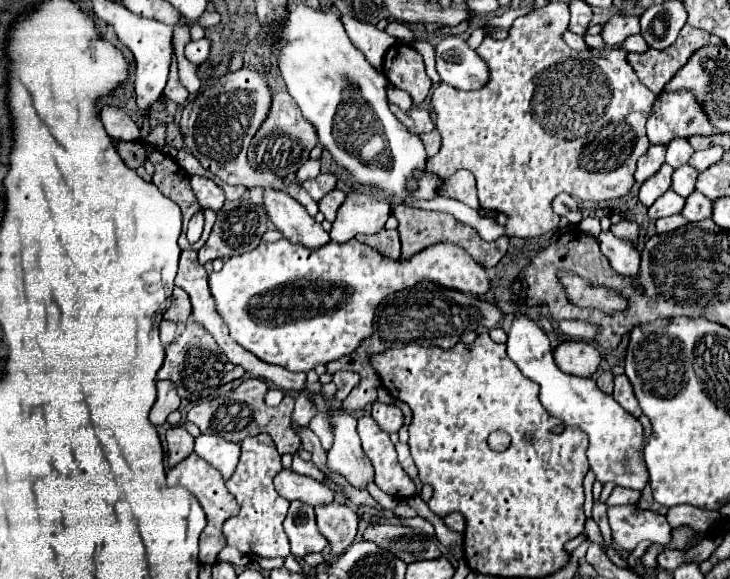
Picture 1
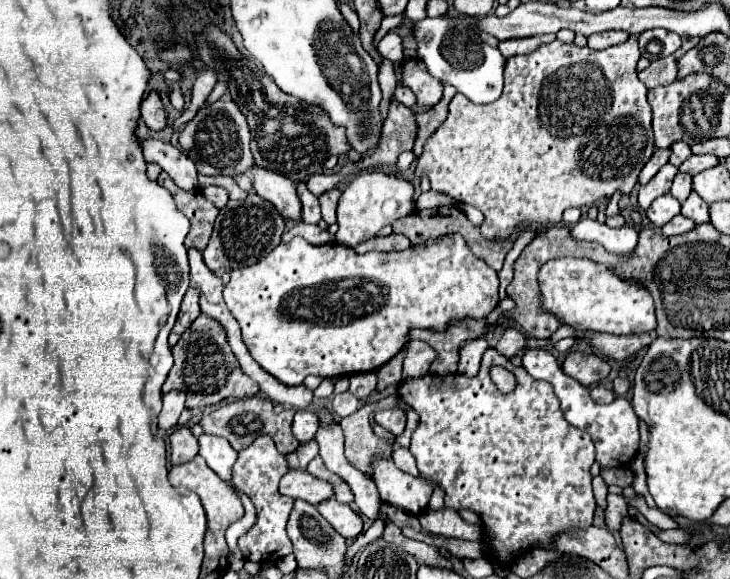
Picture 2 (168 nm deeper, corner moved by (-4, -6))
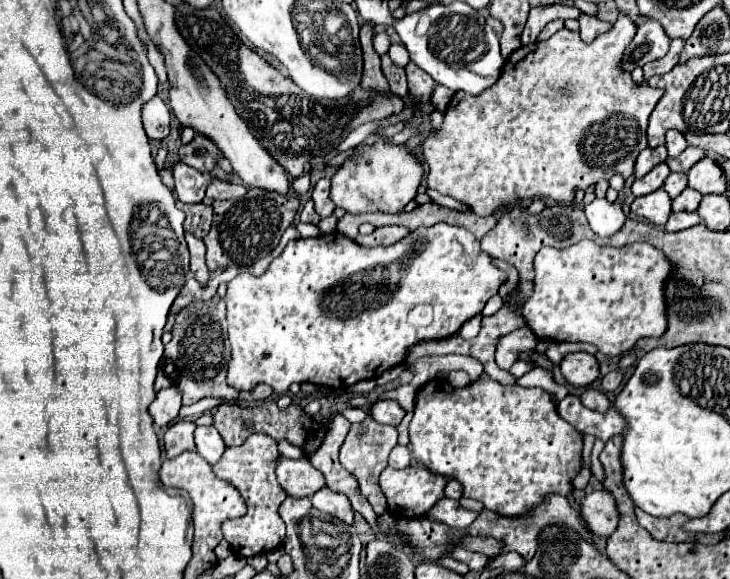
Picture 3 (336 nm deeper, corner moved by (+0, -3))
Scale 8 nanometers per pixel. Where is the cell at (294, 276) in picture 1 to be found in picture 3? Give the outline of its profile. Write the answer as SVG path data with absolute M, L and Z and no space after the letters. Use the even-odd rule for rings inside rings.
M438 223L432 227L420 227L400 239L398 243L390 247L376 247L376 249L366 249L354 243L352 239L340 235L340 233L328 233L320 235L314 239L292 239L282 255L278 255L270 267L262 275L250 275L250 273L240 273L228 283L226 291L226 307L228 307L228 335L230 335L230 345L232 345L232 359L228 363L228 383L236 389L252 389L258 383L268 383L274 393L288 393L288 387L292 383L314 383L322 387L350 387L362 379L376 379L380 377L386 369L392 369L400 363L404 363L408 349L418 343L418 341L428 341L428 339L444 339L448 335L458 333L458 329L472 319L474 315L482 313L486 301L498 293L498 287L506 281L506 273L496 269L492 265L492 257L480 249L480 243L474 239L474 235L462 227L448 225L448 223Z

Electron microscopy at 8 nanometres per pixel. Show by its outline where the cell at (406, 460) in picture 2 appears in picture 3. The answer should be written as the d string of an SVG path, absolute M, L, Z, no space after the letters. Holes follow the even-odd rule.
M396 445L390 453L390 461L388 461L390 467L394 469L406 469L410 465L410 451L408 447L402 447L402 445Z

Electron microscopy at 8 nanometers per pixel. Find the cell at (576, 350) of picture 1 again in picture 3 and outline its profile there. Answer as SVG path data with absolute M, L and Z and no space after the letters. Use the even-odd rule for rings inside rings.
M570 353L560 361L560 371L564 379L574 387L590 385L598 375L598 361L590 353Z

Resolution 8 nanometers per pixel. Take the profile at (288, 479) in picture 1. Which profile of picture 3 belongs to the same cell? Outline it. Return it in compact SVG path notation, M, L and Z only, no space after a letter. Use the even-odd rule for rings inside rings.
M280 457L276 477L290 497L310 497L324 487L324 475L318 469L314 469L306 457L302 459Z

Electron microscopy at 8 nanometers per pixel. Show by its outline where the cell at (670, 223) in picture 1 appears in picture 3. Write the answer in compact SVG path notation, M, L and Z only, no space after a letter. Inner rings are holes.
M672 213L666 223L666 231L682 231L682 229L698 225L700 221L702 219L698 213Z

